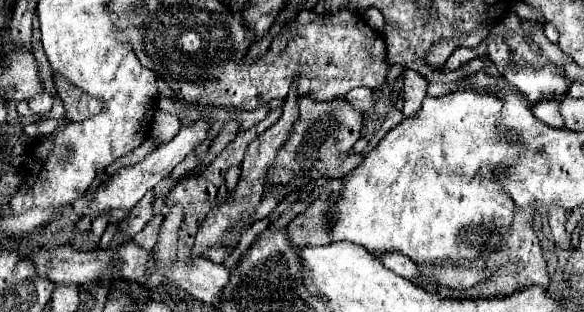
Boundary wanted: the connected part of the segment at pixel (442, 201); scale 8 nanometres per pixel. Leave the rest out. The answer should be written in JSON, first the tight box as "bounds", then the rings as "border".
{"bounds":[332,90,522,264],"border":[[[460,90],[460,92],[452,92],[446,96],[438,96],[438,98],[430,98],[426,96],[422,102],[420,112],[414,118],[406,118],[402,124],[398,124],[396,128],[392,128],[382,140],[380,144],[364,158],[364,162],[354,168],[350,174],[344,176],[344,190],[338,194],[338,200],[332,202],[332,238],[334,240],[348,240],[354,244],[364,246],[370,252],[388,252],[388,250],[398,250],[404,256],[408,256],[410,260],[418,262],[418,264],[432,264],[432,262],[442,262],[442,260],[474,260],[476,256],[480,256],[482,250],[486,248],[496,248],[500,244],[500,240],[496,240],[498,232],[502,226],[508,226],[514,218],[514,202],[502,194],[502,190],[494,184],[492,180],[492,172],[498,164],[512,164],[514,158],[518,156],[518,152],[522,150],[520,144],[512,144],[508,142],[506,134],[502,134],[496,126],[500,114],[500,100],[492,98],[492,94],[488,92],[476,92],[476,90]]]}

